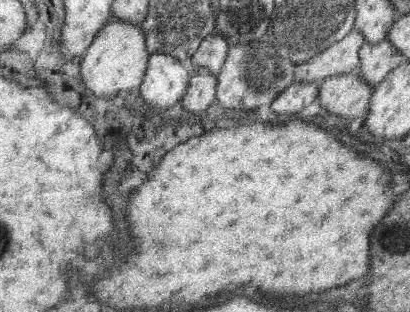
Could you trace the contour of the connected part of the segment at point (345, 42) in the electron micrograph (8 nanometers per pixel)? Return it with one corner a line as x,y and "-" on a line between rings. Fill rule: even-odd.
353,29
340,43
322,51
316,58
298,64
296,82
322,83
333,75
356,72
362,65
361,48
365,44
365,35

